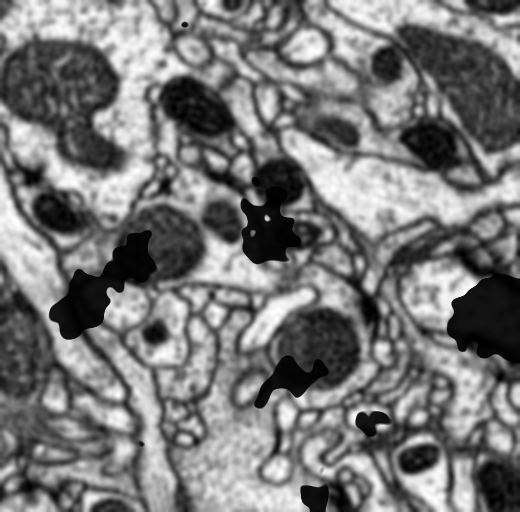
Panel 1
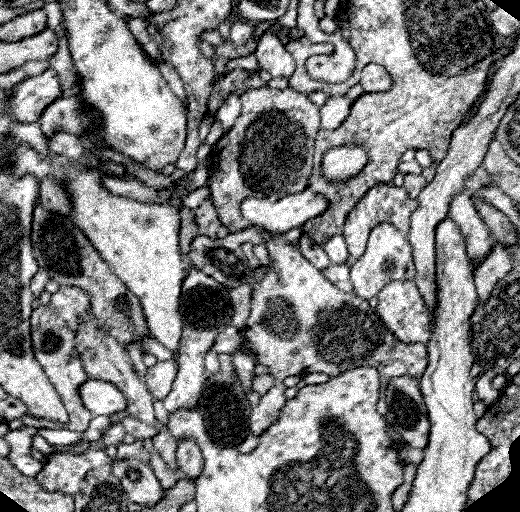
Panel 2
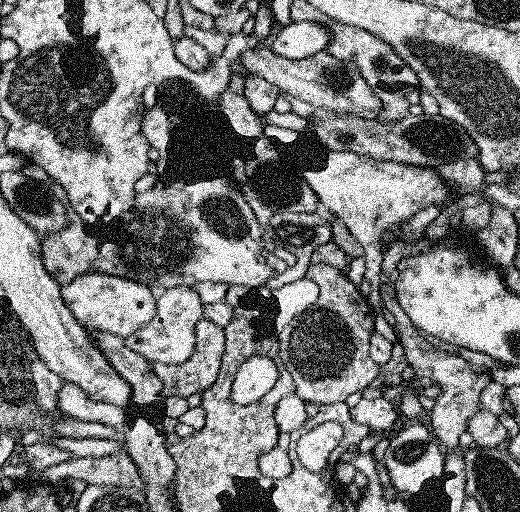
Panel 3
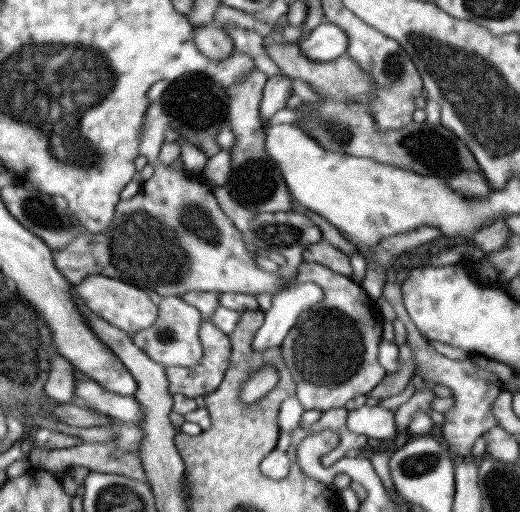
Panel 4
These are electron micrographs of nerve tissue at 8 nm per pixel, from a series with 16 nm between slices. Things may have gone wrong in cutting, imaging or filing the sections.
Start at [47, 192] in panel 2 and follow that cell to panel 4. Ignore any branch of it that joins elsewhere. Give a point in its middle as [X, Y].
[473, 185]

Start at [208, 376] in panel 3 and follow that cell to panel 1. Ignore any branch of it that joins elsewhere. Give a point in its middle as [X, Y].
[186, 384]

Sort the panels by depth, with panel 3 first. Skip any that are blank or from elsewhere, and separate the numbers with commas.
3, 2, 4, 1

